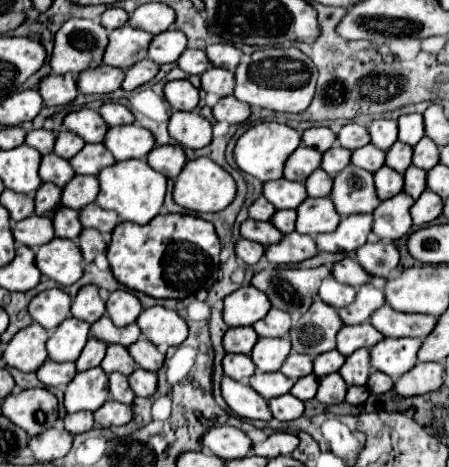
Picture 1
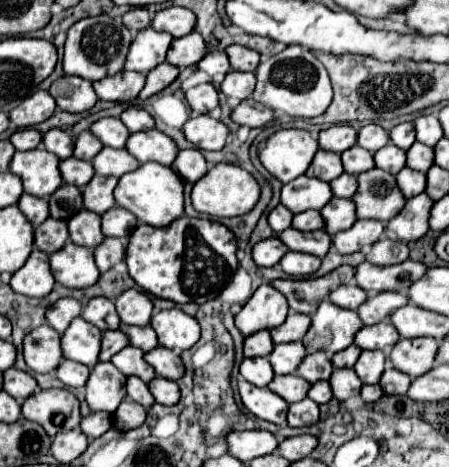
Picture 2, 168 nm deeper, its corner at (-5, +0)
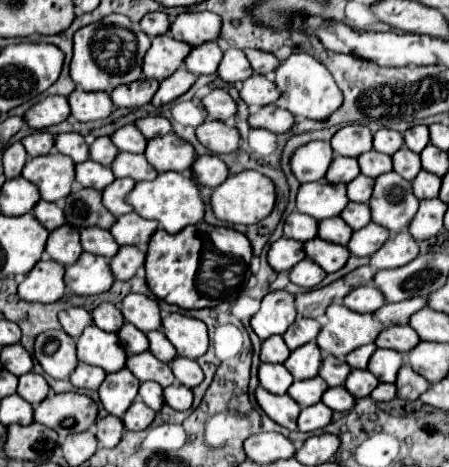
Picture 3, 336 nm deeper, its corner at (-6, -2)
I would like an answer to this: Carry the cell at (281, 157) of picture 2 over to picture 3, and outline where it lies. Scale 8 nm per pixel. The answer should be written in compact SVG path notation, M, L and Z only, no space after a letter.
M310 142L294 152L292 172L302 184L322 180L332 160L334 160L334 150L330 142Z

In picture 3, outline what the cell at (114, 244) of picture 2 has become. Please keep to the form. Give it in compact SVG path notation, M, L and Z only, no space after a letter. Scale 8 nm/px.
M122 246L118 256L110 260L110 268L114 272L116 280L130 280L138 268L144 266L146 252L138 246Z

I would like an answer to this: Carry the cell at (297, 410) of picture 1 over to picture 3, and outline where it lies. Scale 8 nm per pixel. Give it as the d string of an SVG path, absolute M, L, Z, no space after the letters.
M318 402L314 406L302 408L300 418L298 418L298 430L312 432L312 430L326 428L330 422L332 422L332 410L326 404Z

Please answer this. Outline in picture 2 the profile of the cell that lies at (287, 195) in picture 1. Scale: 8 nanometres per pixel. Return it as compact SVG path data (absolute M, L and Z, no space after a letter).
M299 176L281 188L281 204L293 214L303 210L321 210L331 196L327 182L309 176Z

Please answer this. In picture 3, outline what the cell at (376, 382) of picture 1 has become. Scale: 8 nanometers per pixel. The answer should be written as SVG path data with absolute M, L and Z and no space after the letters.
M404 364L402 372L398 374L398 398L402 400L418 400L430 388L430 382L424 380L418 372L414 372L409 364Z

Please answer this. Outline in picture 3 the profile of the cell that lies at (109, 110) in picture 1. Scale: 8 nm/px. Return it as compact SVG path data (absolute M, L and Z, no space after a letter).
M146 116L146 118L138 120L136 126L142 130L142 134L144 134L148 140L172 132L172 124L170 124L170 120L164 118L164 116Z

